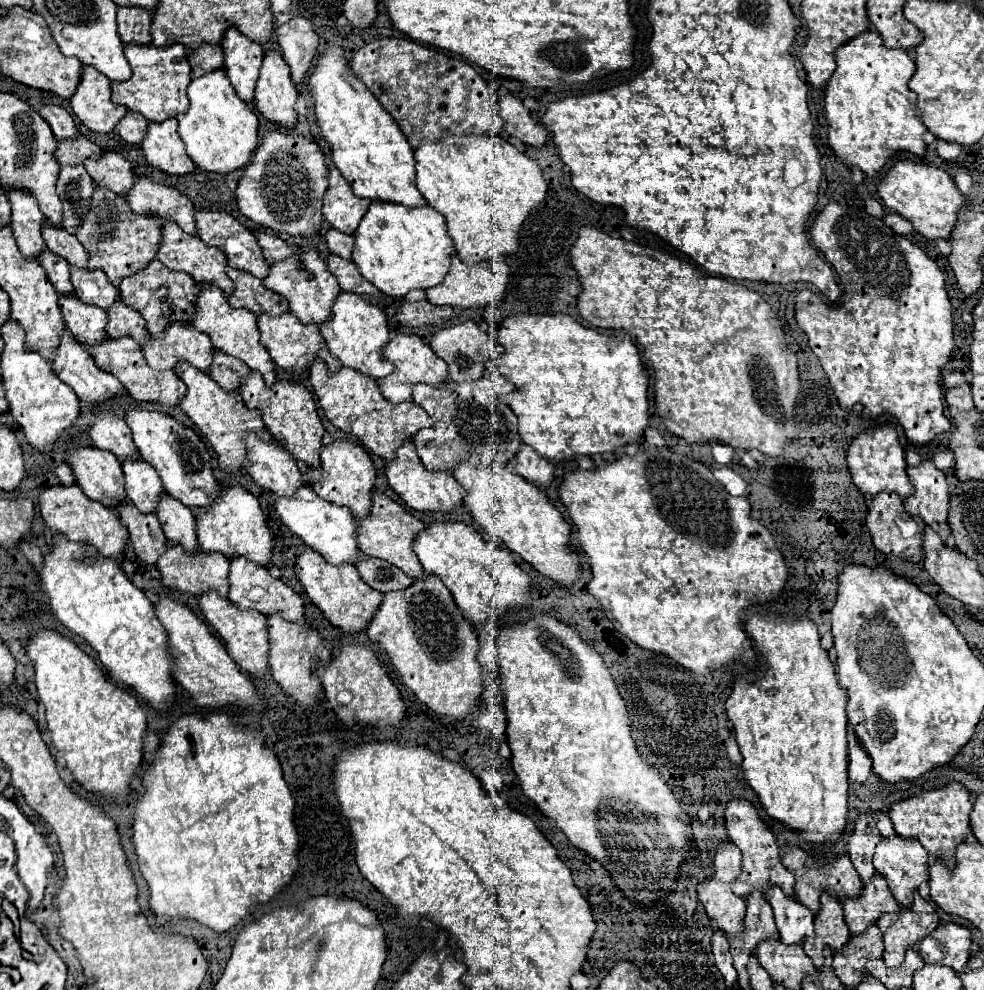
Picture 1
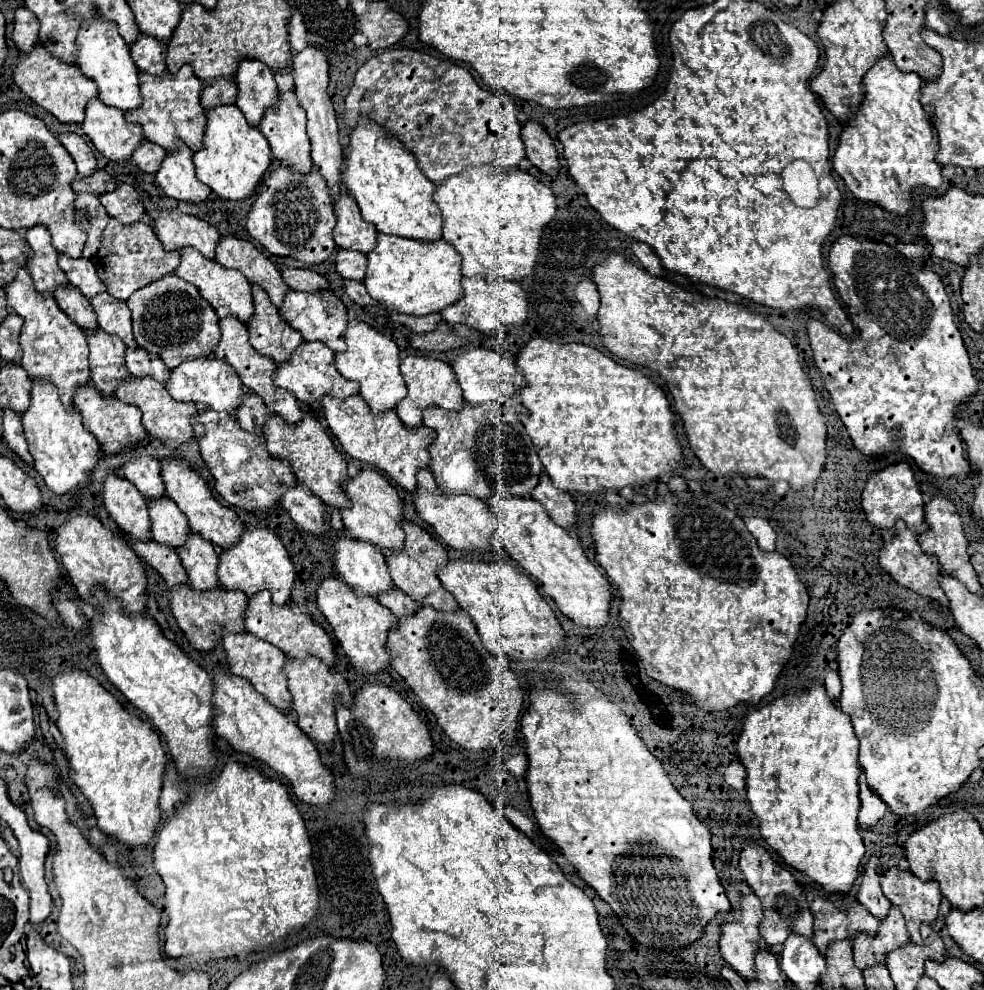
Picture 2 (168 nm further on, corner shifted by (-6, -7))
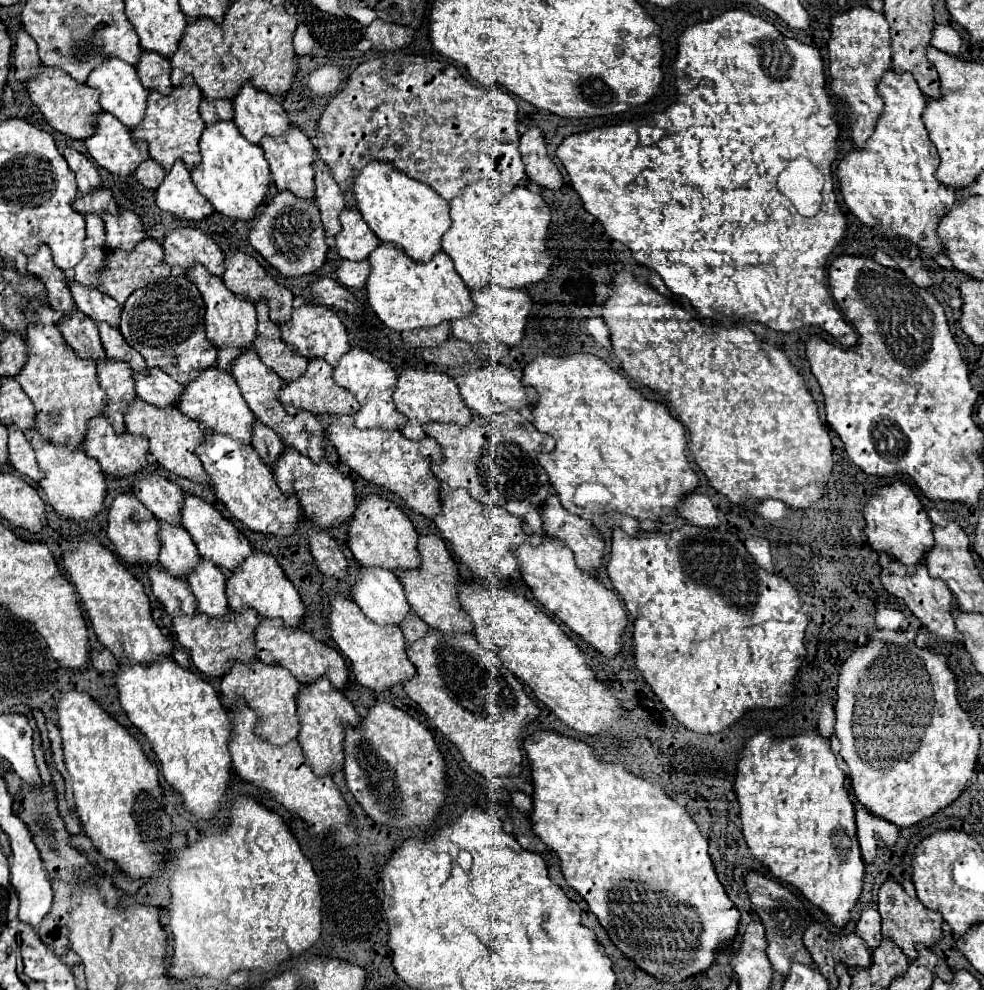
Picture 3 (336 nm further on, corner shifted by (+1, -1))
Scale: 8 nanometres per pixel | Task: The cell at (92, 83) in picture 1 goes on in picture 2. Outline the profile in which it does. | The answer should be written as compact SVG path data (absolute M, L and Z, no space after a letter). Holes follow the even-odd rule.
M98 97L88 103L82 129L94 147L106 159L116 163L128 161L136 147L144 141L144 133L140 127L124 119L124 111L104 105Z

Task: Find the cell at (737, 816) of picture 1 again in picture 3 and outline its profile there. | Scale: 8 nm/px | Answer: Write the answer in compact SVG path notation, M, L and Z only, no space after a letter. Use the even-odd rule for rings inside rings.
M747 871L745 873L745 887L753 905L753 911L761 917L763 927L765 927L765 935L767 935L767 957L771 961L771 965L781 973L789 973L789 965L793 961L801 961L801 963L811 963L809 951L803 945L803 933L805 933L805 925L809 923L809 913L803 905L803 901L783 883L775 881L773 877L763 875L761 871Z

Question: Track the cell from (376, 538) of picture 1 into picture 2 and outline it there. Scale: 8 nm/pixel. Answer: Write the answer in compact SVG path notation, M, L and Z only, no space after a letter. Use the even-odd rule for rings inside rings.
M408 521L402 523L402 529L406 533L406 541L404 541L404 551L394 551L386 557L390 575L394 579L394 585L398 589L402 589L408 597L412 597L418 605L430 605L438 611L458 611L460 605L456 603L456 599L442 587L440 579L438 579L438 569L442 565L448 563L448 555L446 549L432 537L428 535L424 529L420 529L418 525L412 525Z

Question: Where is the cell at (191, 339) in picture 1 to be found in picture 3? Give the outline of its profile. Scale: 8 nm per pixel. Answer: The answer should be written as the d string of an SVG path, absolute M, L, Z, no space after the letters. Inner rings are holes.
M217 367L199 369L195 379L183 387L177 407L185 415L197 419L201 423L201 427L207 431L229 433L237 441L251 443L251 425L255 421L255 415L251 413L249 405L245 403L237 381L231 377L231 373L225 373L223 369L217 369Z

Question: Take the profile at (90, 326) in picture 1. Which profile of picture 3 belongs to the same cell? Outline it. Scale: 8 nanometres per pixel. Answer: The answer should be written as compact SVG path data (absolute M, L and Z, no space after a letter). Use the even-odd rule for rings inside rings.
M103 357L97 361L97 373L101 387L107 391L105 415L115 429L125 429L125 405L137 397L133 389L133 371L125 361L111 361L109 357Z

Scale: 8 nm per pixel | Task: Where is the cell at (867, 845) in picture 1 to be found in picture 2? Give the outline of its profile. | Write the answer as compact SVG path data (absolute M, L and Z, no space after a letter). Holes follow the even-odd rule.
M872 855L868 865L866 865L866 873L862 875L862 885L860 885L860 893L858 893L858 901L878 919L886 919L892 903L884 897L882 889L880 889L880 877L876 871L876 863L878 863L878 855Z

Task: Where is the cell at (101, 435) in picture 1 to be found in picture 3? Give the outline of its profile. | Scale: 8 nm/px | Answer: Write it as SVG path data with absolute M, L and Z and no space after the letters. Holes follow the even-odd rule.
M159 473L141 475L141 479L133 485L133 493L157 519L177 521L177 525L181 523L179 509L183 505L183 491L177 483Z

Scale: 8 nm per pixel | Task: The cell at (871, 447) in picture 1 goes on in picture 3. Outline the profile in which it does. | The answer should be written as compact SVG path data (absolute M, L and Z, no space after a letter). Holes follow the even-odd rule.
M895 479L893 483L875 489L871 499L863 507L865 517L865 535L869 545L875 551L885 551L891 559L901 559L907 565L907 571L913 573L915 565L923 559L923 553L933 545L933 523L927 517L921 501L911 491L911 487L903 479Z

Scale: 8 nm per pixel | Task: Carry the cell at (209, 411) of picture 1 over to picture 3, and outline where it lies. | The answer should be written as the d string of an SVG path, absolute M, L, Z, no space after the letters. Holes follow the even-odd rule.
M207 431L203 443L197 447L205 473L211 479L215 497L237 517L243 525L253 531L265 531L289 537L297 531L301 521L301 507L295 493L283 493L273 479L271 469L263 463L259 453L249 443L231 439L225 433Z

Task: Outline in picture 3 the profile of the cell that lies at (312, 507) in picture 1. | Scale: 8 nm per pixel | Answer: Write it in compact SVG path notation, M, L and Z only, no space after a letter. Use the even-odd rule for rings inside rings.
M359 567L351 585L351 599L379 625L399 625L411 611L397 575L389 569Z

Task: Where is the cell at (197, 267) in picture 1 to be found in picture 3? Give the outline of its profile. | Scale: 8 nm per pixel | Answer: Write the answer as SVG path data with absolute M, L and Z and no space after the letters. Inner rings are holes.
M203 265L189 267L187 277L197 285L199 293L203 295L203 301L207 305L205 307L205 331L207 331L207 337L221 351L219 357L217 357L217 367L229 371L231 359L237 355L237 351L251 349L251 343L255 339L255 329L257 329L255 305L249 299L241 299L239 295L235 295L233 291L229 291L225 287L225 283L221 281L221 277L215 277L215 275L207 273L207 269Z

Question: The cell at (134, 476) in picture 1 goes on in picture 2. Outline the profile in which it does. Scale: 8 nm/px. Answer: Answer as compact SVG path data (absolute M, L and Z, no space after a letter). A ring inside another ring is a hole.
M148 499L148 511L152 519L152 539L156 543L164 543L166 547L172 547L174 551L182 549L190 527L188 519L180 513L176 503L168 499Z

